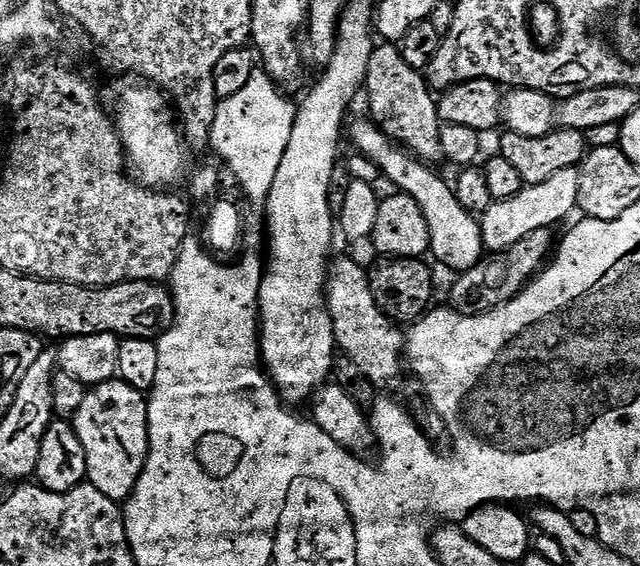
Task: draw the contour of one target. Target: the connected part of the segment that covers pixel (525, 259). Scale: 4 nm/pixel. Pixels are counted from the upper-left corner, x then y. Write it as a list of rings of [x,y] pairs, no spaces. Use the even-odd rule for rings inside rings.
[[[550,228],[535,229],[523,241],[515,241],[505,251],[482,257],[471,269],[460,272],[449,291],[448,306],[459,315],[482,315],[510,303],[526,285],[546,266],[555,251],[555,235]]]

